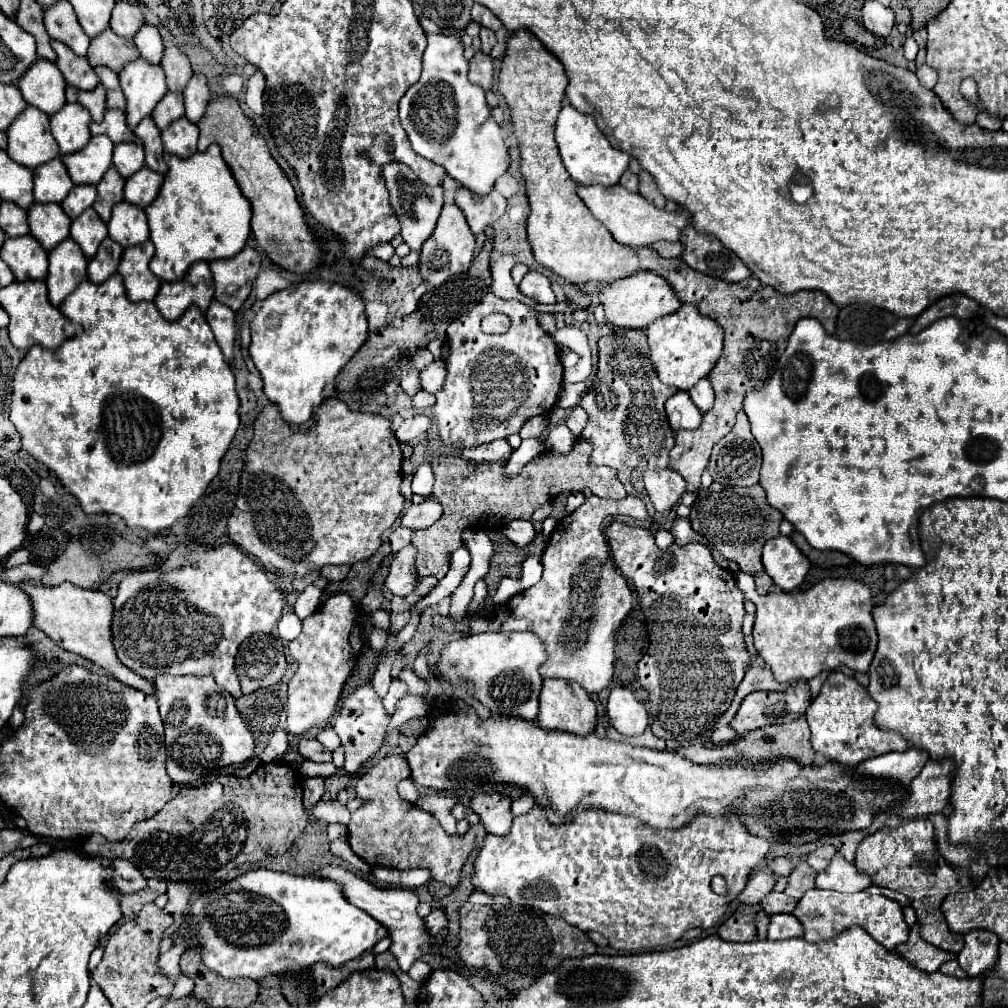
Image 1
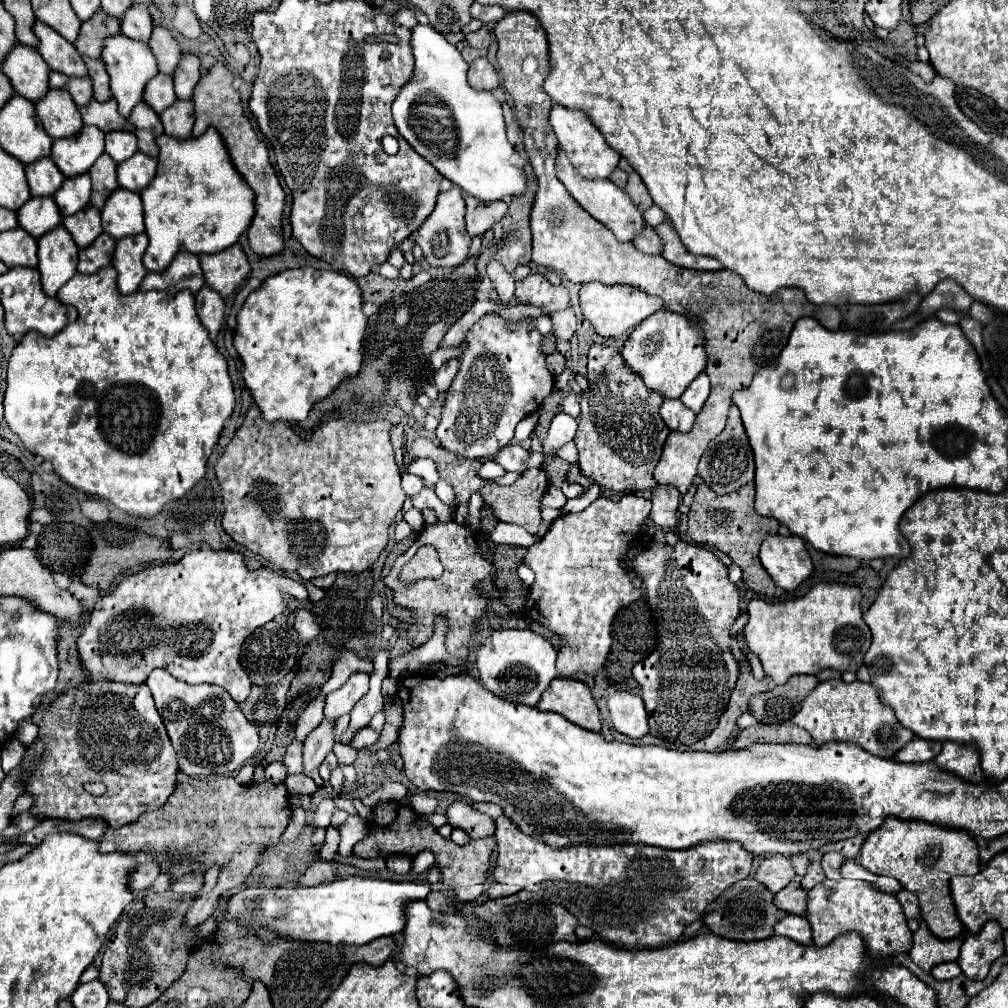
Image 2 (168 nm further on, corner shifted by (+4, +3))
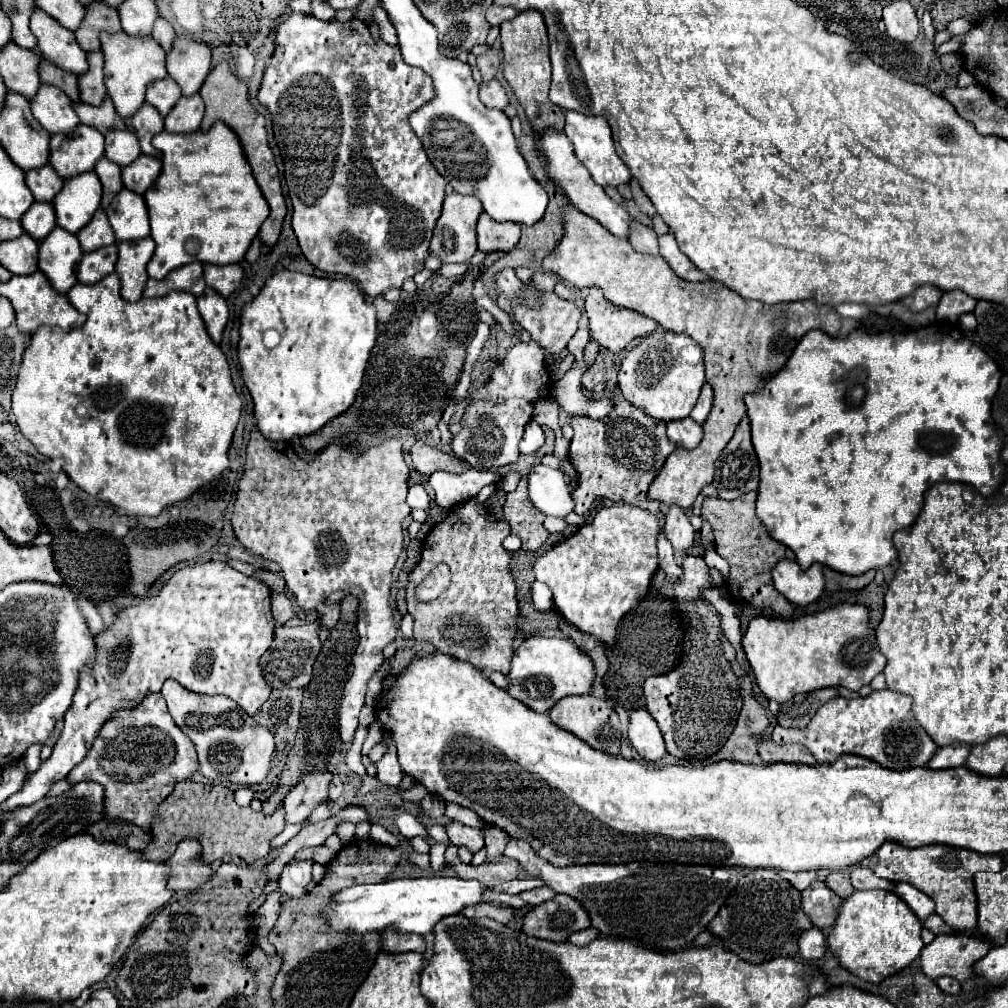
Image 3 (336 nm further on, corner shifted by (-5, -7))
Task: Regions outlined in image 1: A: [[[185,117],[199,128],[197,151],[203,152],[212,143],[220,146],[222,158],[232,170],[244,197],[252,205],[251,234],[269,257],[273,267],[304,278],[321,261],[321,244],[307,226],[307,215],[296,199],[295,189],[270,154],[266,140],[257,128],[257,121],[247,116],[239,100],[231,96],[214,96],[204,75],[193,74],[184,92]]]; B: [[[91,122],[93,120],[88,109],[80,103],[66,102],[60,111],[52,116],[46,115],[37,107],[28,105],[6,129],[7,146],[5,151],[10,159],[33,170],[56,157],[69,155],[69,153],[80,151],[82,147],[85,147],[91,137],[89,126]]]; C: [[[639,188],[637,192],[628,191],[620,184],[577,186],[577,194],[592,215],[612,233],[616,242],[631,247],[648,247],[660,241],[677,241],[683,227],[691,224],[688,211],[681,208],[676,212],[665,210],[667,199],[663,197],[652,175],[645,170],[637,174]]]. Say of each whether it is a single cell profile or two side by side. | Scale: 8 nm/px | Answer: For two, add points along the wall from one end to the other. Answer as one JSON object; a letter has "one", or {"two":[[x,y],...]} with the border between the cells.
{"A":{"two":[[215,96],[206,104],[205,111],[197,121],[197,124]]},"B":{"two":[[49,116],[48,126],[61,154]]},"C":{"two":[[636,192],[641,194],[653,206],[664,209]]}}

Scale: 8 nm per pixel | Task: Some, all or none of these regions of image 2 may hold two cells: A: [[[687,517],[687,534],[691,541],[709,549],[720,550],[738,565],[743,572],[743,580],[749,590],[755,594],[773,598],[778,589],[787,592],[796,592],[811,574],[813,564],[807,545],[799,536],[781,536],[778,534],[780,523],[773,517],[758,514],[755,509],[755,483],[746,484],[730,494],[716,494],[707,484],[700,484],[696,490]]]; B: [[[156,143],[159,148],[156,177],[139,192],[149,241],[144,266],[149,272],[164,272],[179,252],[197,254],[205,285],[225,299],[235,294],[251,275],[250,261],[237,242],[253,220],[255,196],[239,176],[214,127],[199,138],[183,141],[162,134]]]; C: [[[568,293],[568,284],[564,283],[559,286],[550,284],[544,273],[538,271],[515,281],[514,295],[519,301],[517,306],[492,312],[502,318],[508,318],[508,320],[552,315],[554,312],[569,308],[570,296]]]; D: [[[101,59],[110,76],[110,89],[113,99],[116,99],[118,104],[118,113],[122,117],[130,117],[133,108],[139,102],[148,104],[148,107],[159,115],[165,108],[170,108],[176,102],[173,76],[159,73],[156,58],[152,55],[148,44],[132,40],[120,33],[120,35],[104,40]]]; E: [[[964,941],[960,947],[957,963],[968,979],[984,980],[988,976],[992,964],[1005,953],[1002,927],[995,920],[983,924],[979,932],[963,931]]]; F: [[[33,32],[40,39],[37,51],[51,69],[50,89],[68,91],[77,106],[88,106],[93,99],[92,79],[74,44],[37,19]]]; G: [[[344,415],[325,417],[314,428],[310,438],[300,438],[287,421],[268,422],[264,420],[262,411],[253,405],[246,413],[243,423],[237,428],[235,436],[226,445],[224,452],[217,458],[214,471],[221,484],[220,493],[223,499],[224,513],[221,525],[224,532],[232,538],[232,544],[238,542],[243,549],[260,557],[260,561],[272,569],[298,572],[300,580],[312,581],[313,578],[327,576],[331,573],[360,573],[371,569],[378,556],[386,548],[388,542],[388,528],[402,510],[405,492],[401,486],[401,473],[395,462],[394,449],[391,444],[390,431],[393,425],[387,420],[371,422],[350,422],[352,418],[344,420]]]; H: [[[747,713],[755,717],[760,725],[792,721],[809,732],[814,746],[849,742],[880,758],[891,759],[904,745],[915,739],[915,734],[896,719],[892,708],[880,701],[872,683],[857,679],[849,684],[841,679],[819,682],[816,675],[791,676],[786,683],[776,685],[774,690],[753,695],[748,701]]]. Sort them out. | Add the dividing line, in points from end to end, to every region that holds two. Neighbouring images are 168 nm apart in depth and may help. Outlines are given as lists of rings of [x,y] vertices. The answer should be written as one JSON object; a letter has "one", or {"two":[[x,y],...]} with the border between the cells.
{"A":{"two":[[776,533],[768,535],[761,542],[758,548],[758,559],[778,588]]},"B":{"two":[[236,243],[215,253],[201,253],[199,255]]},"C":{"two":[[519,303],[538,305],[545,314]]},"D":{"two":[[158,72],[145,85],[143,101]]},"E":"one","F":{"two":[[51,71],[60,71],[66,75],[76,77],[88,76]]},"G":"one","H":{"two":[[819,682],[801,702],[799,708],[791,716],[791,720]]}}

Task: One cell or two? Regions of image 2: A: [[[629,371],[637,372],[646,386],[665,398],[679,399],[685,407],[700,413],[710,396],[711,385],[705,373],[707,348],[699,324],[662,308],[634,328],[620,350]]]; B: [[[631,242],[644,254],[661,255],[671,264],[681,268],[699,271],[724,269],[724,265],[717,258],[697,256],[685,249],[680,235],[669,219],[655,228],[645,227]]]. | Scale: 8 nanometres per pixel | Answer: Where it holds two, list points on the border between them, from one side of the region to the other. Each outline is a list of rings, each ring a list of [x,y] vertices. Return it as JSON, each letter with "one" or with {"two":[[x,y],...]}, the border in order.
{"A":{"two":[[704,372],[702,371],[684,389],[678,396],[679,398]]},"B":{"two":[[654,228],[662,242],[661,254]]}}

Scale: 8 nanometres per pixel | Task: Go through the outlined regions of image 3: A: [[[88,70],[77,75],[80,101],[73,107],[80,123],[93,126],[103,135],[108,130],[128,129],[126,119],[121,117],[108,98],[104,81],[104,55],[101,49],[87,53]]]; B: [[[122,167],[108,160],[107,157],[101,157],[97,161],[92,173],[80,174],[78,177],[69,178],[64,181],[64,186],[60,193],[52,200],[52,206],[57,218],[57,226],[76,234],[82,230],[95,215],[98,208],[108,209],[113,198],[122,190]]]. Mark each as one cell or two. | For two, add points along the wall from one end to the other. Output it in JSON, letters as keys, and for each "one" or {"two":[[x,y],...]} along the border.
{"A":{"two":[[107,97],[98,105],[79,101]]},"B":{"two":[[94,171],[101,185],[99,204],[101,207]]}}

